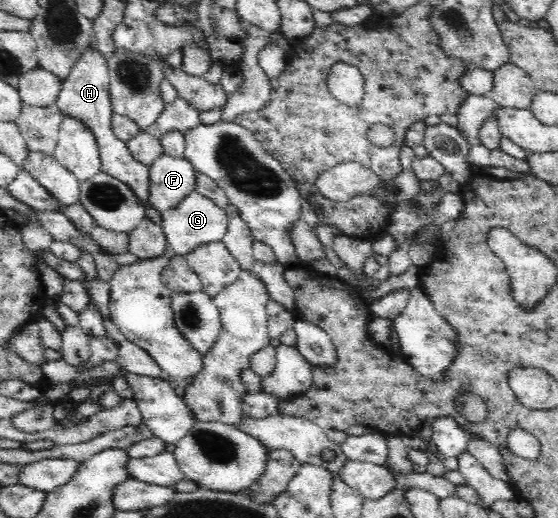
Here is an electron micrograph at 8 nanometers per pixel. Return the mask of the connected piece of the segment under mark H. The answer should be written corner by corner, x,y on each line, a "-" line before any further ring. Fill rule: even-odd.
93,47
82,53
82,58
74,65
70,75
62,82
55,104
64,116
80,121
96,138
100,151
101,171
110,174
115,179
120,179
129,185
146,206
146,216
160,224
161,214
148,204
150,189
150,167
139,163
130,152
129,145
116,136
113,131
114,106
110,97
110,74
107,59
102,57

